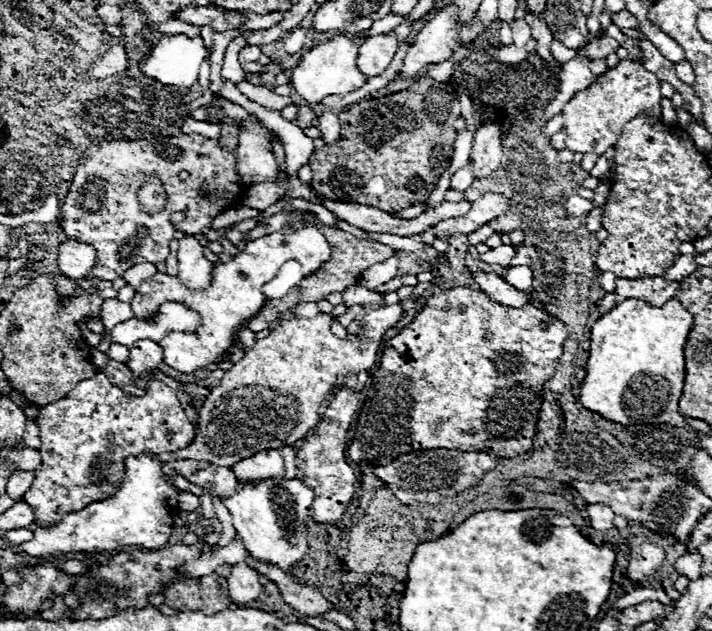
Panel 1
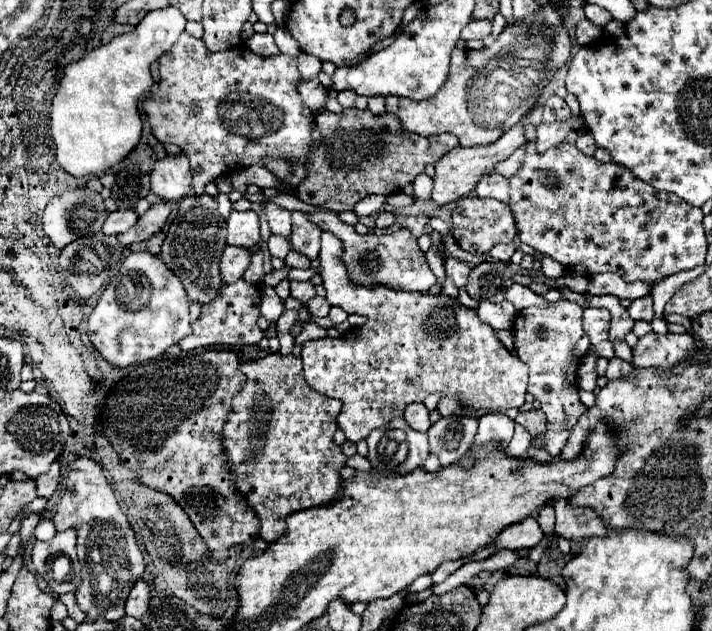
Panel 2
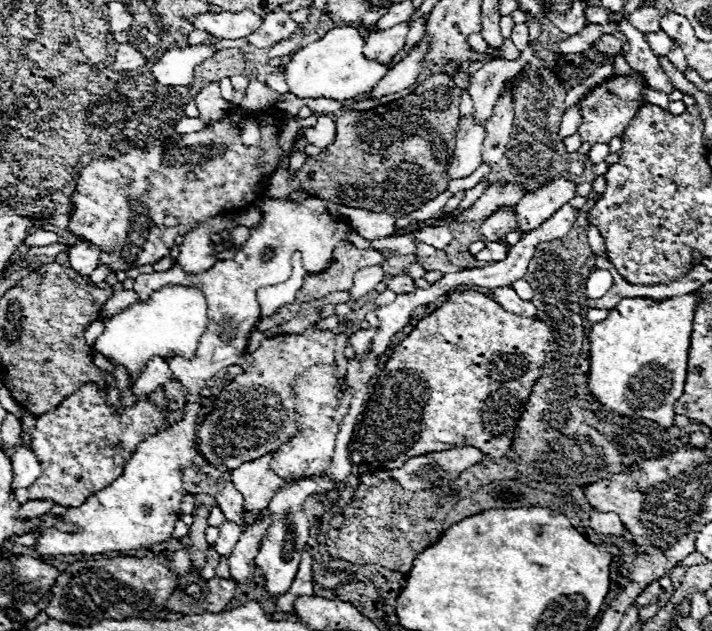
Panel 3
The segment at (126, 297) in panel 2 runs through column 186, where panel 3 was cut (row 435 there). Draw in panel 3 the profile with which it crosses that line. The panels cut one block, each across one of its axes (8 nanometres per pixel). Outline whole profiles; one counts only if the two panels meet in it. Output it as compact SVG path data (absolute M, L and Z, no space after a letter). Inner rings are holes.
M314 366L314 370L308 370L302 374L296 382L298 386L298 412L302 420L302 432L294 436L286 446L280 446L274 452L274 470L282 474L286 480L302 478L302 474L322 474L330 466L330 458L334 454L334 440L338 432L338 422L344 418L350 398L346 396L340 404L342 396L342 382L340 386L334 380L336 366Z

